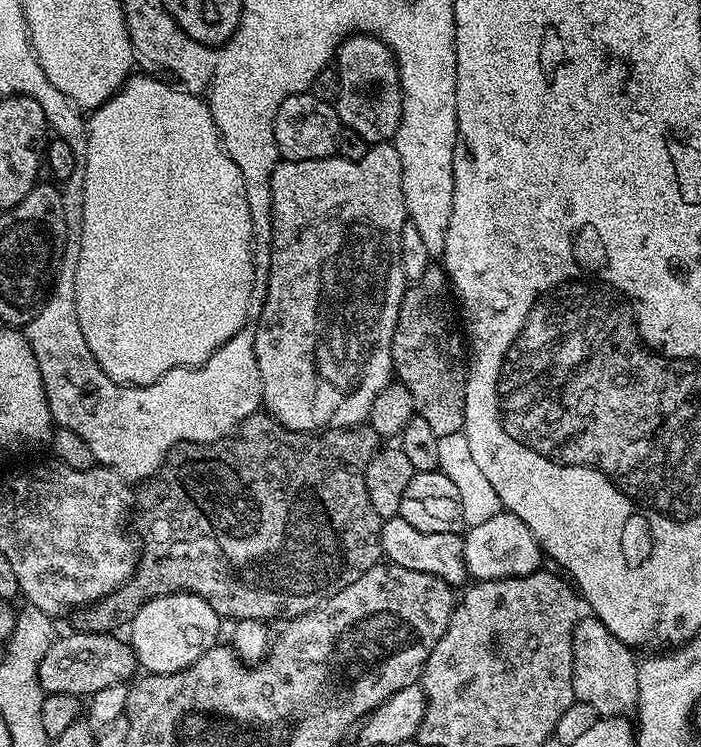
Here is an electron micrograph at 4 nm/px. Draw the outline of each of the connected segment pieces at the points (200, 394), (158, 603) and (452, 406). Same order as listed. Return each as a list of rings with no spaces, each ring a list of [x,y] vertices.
[[[72,254],[65,255],[64,259],[60,261],[60,266],[56,273],[55,281],[49,291],[48,299],[45,300],[44,305],[40,307],[40,313],[26,326],[26,335],[30,346],[34,350],[34,358],[38,358],[38,370],[42,370],[42,386],[46,390],[46,398],[48,399],[50,414],[52,415],[53,421],[61,428],[74,430],[74,434],[78,434],[78,438],[82,438],[82,442],[86,442],[86,446],[90,446],[90,454],[94,454],[97,465],[108,468],[111,472],[117,472],[122,479],[129,482],[146,481],[161,468],[164,464],[164,459],[168,456],[169,450],[171,450],[175,444],[186,440],[198,442],[199,444],[209,444],[215,440],[220,440],[224,436],[229,436],[245,418],[253,416],[261,407],[260,375],[258,374],[258,362],[254,354],[256,329],[252,326],[245,326],[238,334],[234,334],[234,338],[230,338],[225,342],[205,364],[194,368],[175,368],[174,370],[170,370],[165,376],[153,379],[154,382],[149,388],[127,388],[124,384],[115,384],[115,382],[108,377],[111,375],[109,375],[105,368],[98,366],[94,354],[90,354],[90,346],[86,346],[86,338],[82,338],[82,330],[78,326],[78,314],[76,313],[76,303],[74,302],[75,273],[76,256]]]
[[[175,592],[154,598],[134,614],[130,625],[132,653],[136,655],[137,665],[145,673],[174,674],[202,658],[206,650],[216,643],[220,632],[222,617],[201,596],[192,592]]]
[[[430,266],[426,274],[422,274],[422,278],[415,281],[404,293],[404,301],[400,303],[400,313],[392,339],[392,371],[395,379],[404,384],[413,395],[415,415],[426,418],[427,424],[433,428],[436,436],[464,431],[466,414],[464,383],[468,377],[466,340],[458,323],[457,309],[450,299],[450,285],[443,267]]]

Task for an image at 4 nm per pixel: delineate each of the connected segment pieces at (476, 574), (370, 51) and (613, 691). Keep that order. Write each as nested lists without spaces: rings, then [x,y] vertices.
[[[502,510],[494,514],[494,518],[482,522],[482,526],[468,528],[463,537],[466,570],[473,581],[505,580],[541,571],[540,543],[534,538],[530,526],[526,526],[526,522],[522,522],[522,518],[513,512]]]
[[[355,33],[340,45],[336,69],[340,84],[334,107],[341,125],[361,135],[370,146],[391,141],[403,123],[403,92],[396,59],[389,48],[368,33]]]
[[[585,615],[576,624],[572,635],[574,654],[574,690],[576,700],[591,704],[601,717],[624,716],[636,707],[638,698],[637,657],[633,649],[622,643],[595,616]]]

